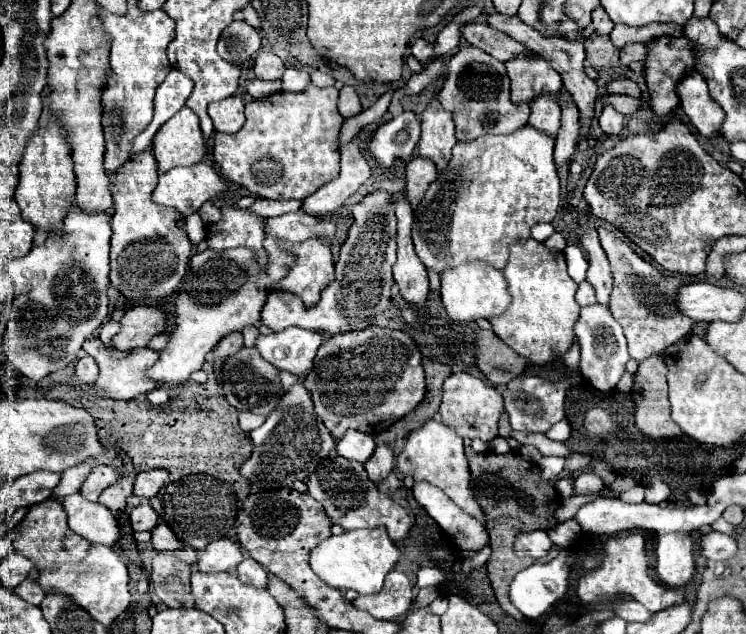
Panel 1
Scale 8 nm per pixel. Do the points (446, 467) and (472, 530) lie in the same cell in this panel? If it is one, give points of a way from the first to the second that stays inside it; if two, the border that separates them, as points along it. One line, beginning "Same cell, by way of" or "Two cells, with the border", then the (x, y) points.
Two cells, with the border (415, 482), (432, 483), (437, 488), (442, 489), (458, 507), (461, 507), (466, 513), (473, 515), (477, 520), (484, 523)

